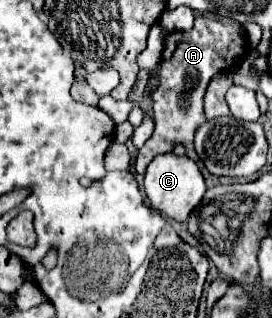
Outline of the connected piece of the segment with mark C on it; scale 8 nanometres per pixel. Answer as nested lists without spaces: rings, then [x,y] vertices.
[[[161,153],[147,165],[143,187],[151,201],[151,207],[175,221],[187,221],[191,209],[199,205],[199,201],[207,191],[197,163],[187,155],[175,155],[175,153]]]

